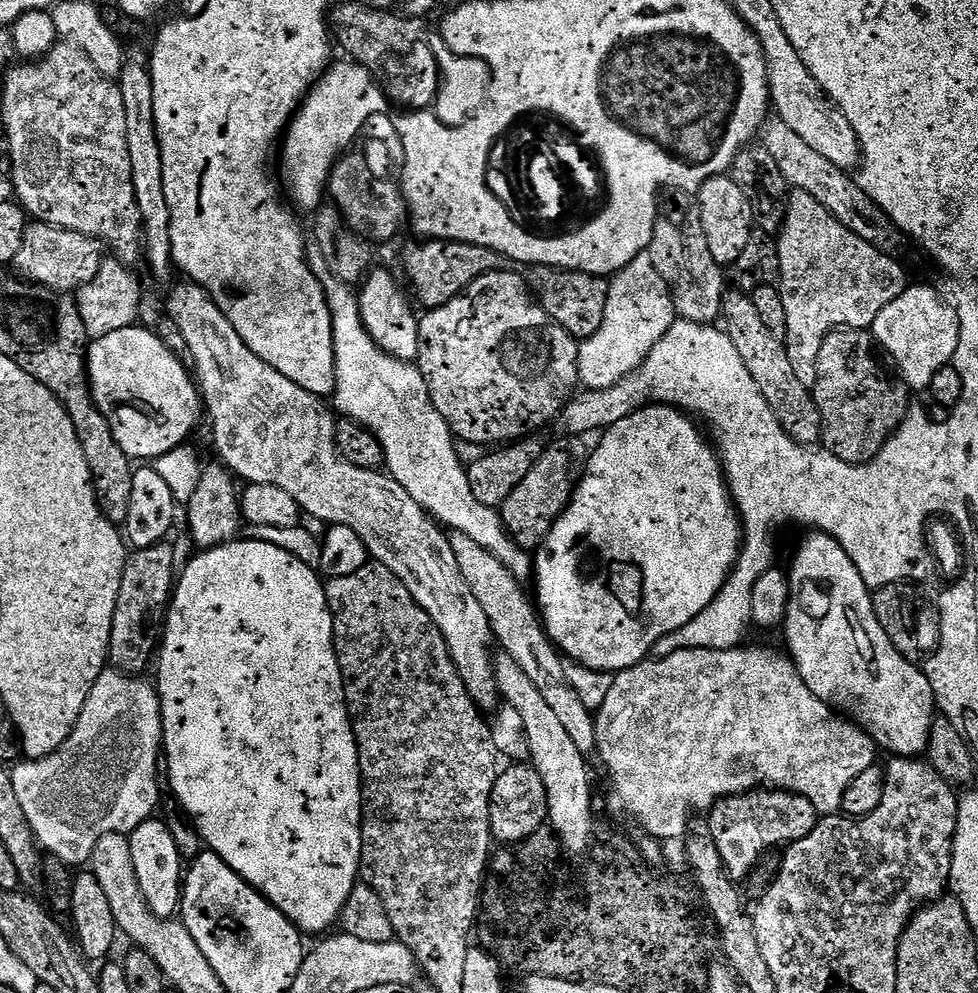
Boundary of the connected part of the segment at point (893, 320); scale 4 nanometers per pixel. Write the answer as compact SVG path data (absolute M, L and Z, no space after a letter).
M909 286L878 318L874 318L871 329L873 341L880 344L896 359L896 368L901 372L903 383L909 389L928 390L931 379L938 370L953 363L960 345L960 317L932 288Z

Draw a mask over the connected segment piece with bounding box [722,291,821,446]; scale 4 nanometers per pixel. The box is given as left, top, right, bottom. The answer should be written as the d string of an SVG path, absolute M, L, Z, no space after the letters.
M729 291L722 300L722 320L726 325L727 334L735 349L738 350L739 357L746 364L746 369L750 370L754 382L762 390L762 398L774 410L774 414L784 425L784 431L791 434L794 439L805 446L816 446L821 443L820 438L820 415L816 399L812 397L811 391L798 382L798 374L794 374L794 369L790 367L788 349L784 346L784 341L774 338L770 330L762 323L762 317L755 308L751 295L740 292Z

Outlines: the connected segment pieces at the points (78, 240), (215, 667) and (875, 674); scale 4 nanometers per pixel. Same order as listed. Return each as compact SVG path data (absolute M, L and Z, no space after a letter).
M32 222L24 231L22 250L18 252L14 268L33 286L39 286L53 294L76 294L83 284L90 283L99 274L100 263L104 260L100 248L102 249L101 241L93 240L91 236Z
M237 538L230 544L221 544L199 554L201 556L194 557L185 568L183 565L179 573L163 624L162 639L158 644L160 673L154 676L160 694L164 722L162 752L166 757L166 780L172 783L171 795L180 800L188 811L201 841L211 851L218 853L279 912L286 914L301 933L327 933L327 928L343 917L348 899L362 876L364 786L360 783L360 748L356 745L352 720L348 717L344 679L332 637L332 615L324 593L325 581L318 575L317 569L306 566L306 562L298 562L294 554L278 546L270 546L270 542Z
M812 534L812 537L809 538L808 541L805 542L804 545L800 548L800 553L796 556L796 580L794 576L794 583L790 588L790 595L788 598L788 615L785 616L784 622L782 625L782 633L784 632L784 636L788 639L788 649L786 649L787 655L790 657L793 664L796 665L796 669L798 670L798 674L802 678L802 682L806 682L806 686L822 701L823 704L828 705L829 708L835 710L837 713L843 714L847 719L851 720L854 724L859 724L861 728L864 729L865 732L871 734L873 737L881 738L880 736L884 736L884 744L886 747L892 751L892 754L895 754L900 758L916 758L921 755L927 749L928 739L930 738L930 730L932 729L932 722L936 719L938 715L938 709L936 706L936 696L932 693L932 687L930 686L930 682L926 678L926 674L923 670L921 670L913 661L908 660L901 652L899 652L895 646L890 642L890 638L886 638L886 630L882 630L882 626L878 622L878 618L874 614L874 606L872 605L872 592L866 586L866 582L862 578L862 574L858 574L858 566L854 566L854 562L850 558L850 554L846 554L846 550L842 550L842 546L837 540L827 534Z

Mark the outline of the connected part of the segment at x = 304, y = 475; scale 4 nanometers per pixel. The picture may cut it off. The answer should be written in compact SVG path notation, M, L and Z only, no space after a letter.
M191 282L183 283L169 294L166 316L176 323L175 331L184 339L186 346L190 346L190 354L194 358L194 379L206 405L207 419L208 416L212 419L212 436L216 439L216 452L221 456L219 459L223 467L248 484L278 486L286 490L286 494L298 502L301 513L309 517L320 518L329 526L341 524L354 530L354 534L358 534L368 547L369 557L375 563L385 564L407 586L418 606L430 614L434 626L438 626L444 636L454 666L477 708L495 709L498 704L496 673L493 655L488 654L488 643L491 645L494 640L492 627L462 574L457 549L454 544L452 548L448 541L449 533L425 512L421 504L414 502L410 494L406 494L397 480L380 470L355 468L344 459L336 443L337 421L332 420L333 413L328 413L320 405L323 403L302 390L302 386L290 382L286 374L278 374L274 366L262 362L262 358L258 358L258 354L242 342L238 330L230 326L220 307L203 288Z

